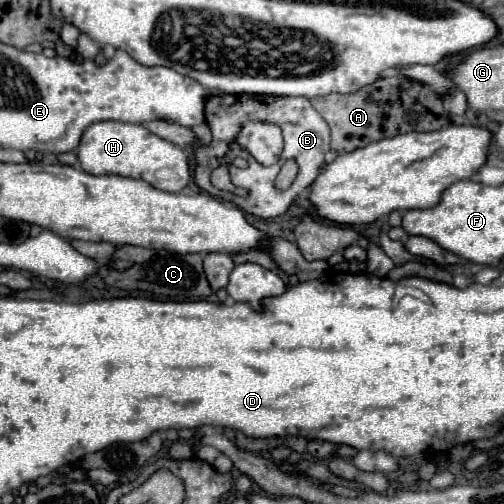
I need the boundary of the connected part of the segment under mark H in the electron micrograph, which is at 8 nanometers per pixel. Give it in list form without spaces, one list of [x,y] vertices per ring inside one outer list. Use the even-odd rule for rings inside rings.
[[[124,122],[90,124],[84,130],[78,146],[78,160],[82,164],[82,170],[88,174],[118,174],[128,178],[144,178],[146,182],[158,182],[152,186],[164,192],[180,192],[190,182],[186,152],[166,140],[160,140],[156,134],[148,132],[142,124]]]

